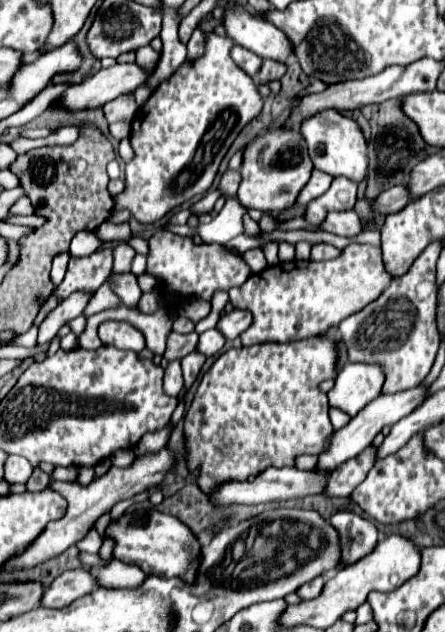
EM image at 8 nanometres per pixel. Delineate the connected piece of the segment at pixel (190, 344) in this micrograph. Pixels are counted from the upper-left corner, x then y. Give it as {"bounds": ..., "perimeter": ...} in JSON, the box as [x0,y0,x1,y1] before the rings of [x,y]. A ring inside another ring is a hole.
{"bounds":[164,331,198,361],"perimeter":[[[172,331],[168,335],[168,341],[166,341],[164,359],[166,361],[170,361],[170,359],[182,359],[186,353],[192,353],[196,349],[196,343],[198,343],[198,335],[196,333],[182,335],[182,333]]]}

